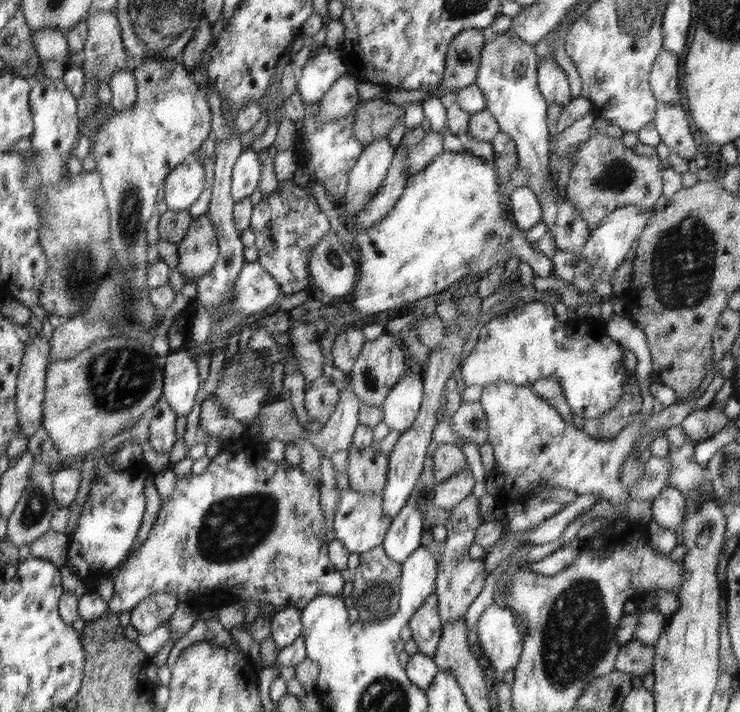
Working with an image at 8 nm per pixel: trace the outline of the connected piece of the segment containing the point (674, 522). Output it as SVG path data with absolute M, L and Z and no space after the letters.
M666 487L652 500L652 519L659 526L679 531L687 518L687 497L683 491Z

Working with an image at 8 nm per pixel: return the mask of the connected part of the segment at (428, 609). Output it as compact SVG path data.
M434 593L416 610L408 621L412 639L422 654L433 657L438 652L439 641L443 636L443 619L439 615L438 596Z

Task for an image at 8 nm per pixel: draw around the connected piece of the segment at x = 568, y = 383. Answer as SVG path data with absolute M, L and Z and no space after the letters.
M530 301L515 306L506 315L498 315L480 330L474 349L460 368L466 385L482 388L507 383L531 387L540 379L555 379L574 414L596 418L610 411L630 382L630 372L622 366L622 348L604 330L601 318L590 316L560 322L553 306Z

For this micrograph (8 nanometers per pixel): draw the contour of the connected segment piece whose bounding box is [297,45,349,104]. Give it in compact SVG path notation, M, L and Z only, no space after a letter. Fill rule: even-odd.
M324 45L310 53L302 68L302 76L297 81L301 100L306 104L316 104L334 82L347 72L349 67L340 50L332 51Z

